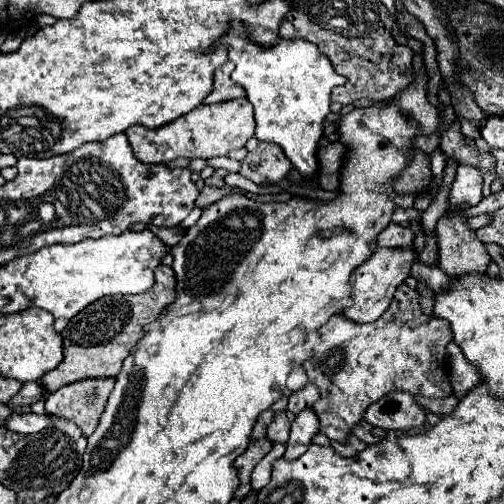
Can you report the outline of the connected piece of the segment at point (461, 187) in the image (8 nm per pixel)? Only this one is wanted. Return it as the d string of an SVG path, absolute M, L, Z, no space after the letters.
M459 165L457 177L449 193L451 205L477 205L481 201L481 187L483 187L483 173L471 165Z

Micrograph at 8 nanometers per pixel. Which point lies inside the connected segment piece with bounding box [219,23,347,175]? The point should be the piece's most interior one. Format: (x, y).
(289, 84)

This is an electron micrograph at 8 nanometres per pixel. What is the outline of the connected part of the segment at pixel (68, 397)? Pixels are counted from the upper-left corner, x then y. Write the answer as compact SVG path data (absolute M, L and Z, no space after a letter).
M83 379L61 387L47 395L45 411L49 415L71 419L83 429L83 435L91 435L99 425L99 417L105 409L107 395L115 385L115 379Z

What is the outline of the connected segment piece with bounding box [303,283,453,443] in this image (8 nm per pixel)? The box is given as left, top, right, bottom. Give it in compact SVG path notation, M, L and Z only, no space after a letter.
M401 283L397 287L395 299L391 307L385 311L385 319L379 317L373 323L355 323L343 315L333 315L319 333L321 333L321 341L315 347L313 357L307 359L303 367L307 371L309 381L317 385L321 391L321 397L313 405L313 411L319 417L321 433L327 435L331 441L347 443L347 437L351 435L351 427L363 419L363 411L367 409L367 405L375 403L389 391L399 389L411 395L419 393L425 397L449 397L453 393L441 363L441 359L445 359L445 347L453 339L449 323L445 323L445 319L427 317L419 307L419 293L411 289L407 283Z

